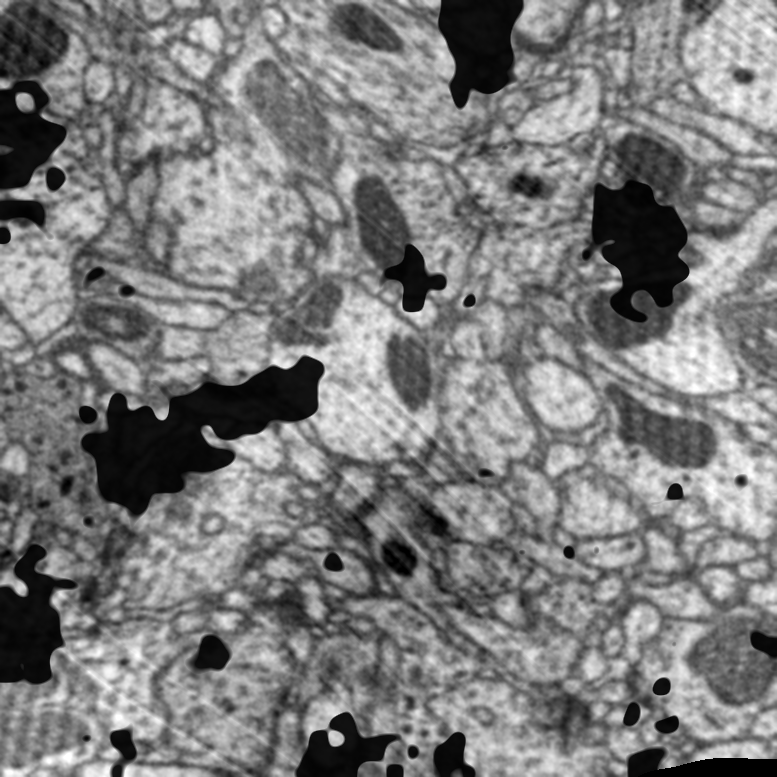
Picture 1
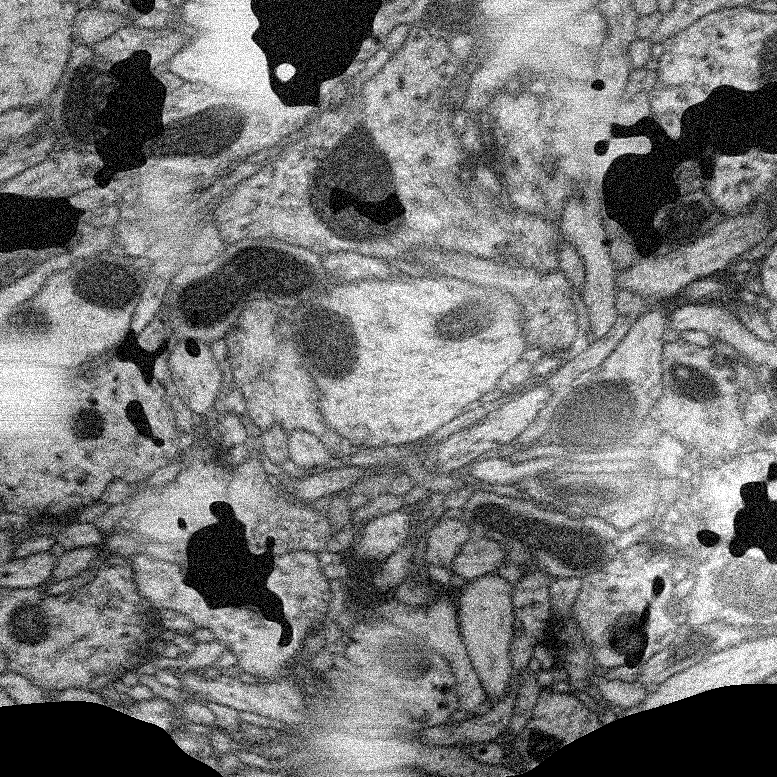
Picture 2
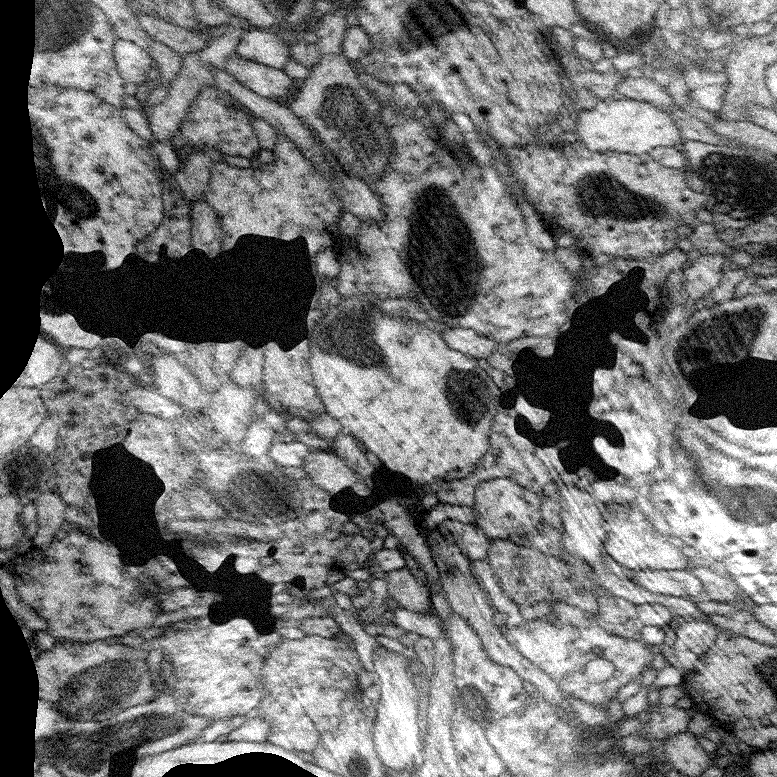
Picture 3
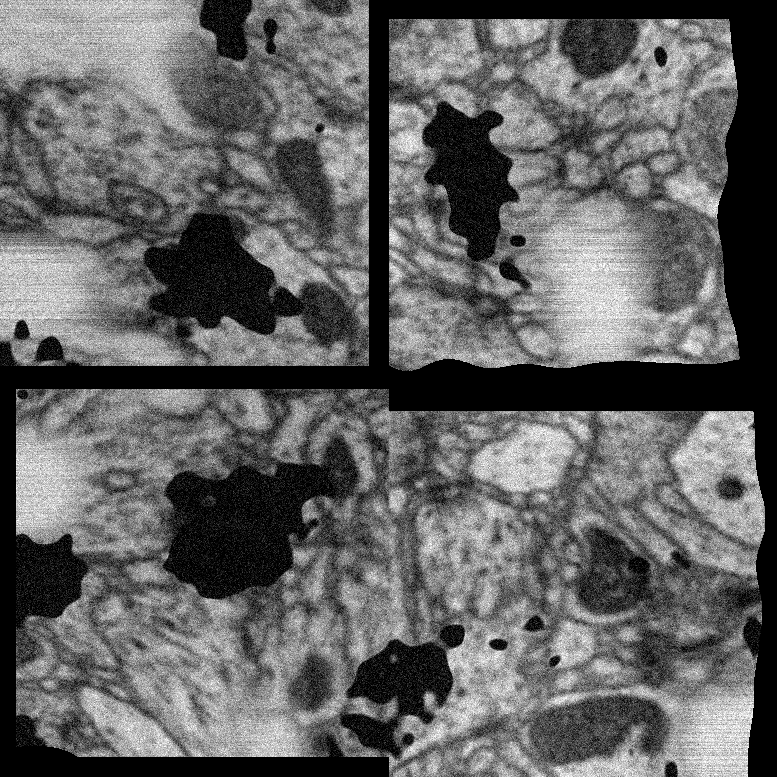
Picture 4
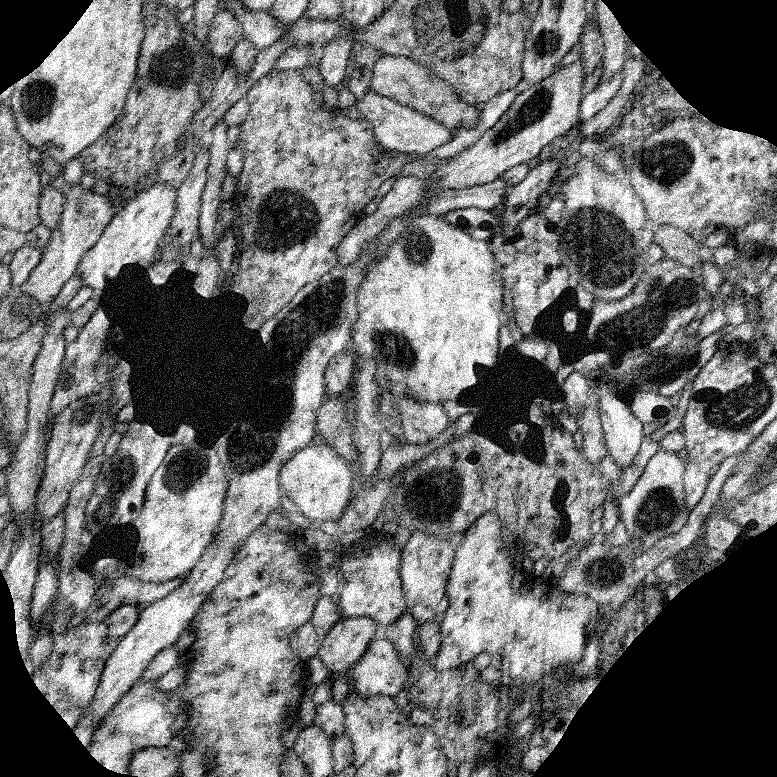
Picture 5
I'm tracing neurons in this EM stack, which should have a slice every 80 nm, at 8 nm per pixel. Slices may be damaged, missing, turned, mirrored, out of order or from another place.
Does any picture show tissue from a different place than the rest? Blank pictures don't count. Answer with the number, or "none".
none

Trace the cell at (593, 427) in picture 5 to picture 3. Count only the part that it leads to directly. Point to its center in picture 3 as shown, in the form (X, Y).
(402, 586)

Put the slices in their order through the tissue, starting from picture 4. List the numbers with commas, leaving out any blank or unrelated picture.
4, 1, 3, 2, 5

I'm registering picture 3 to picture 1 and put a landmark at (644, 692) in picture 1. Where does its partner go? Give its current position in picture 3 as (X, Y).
(700, 695)

